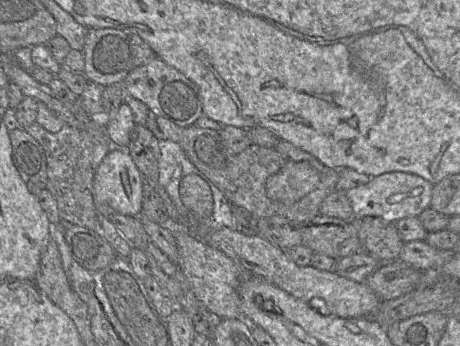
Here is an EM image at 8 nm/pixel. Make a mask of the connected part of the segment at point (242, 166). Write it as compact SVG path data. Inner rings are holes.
M149 112L145 127L158 140L171 140L179 144L190 162L223 193L230 204L245 208L257 220L279 216L294 225L302 225L319 214L323 200L336 190L339 169L324 167L319 183L311 192L294 204L285 205L270 199L266 193L267 179L287 162L275 149L251 144L237 155L229 154L217 131L195 125L180 127L153 112Z

